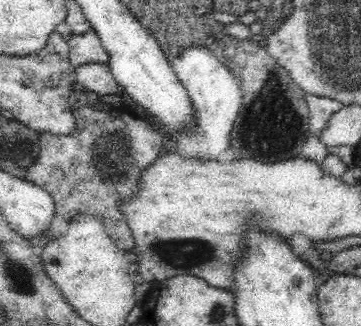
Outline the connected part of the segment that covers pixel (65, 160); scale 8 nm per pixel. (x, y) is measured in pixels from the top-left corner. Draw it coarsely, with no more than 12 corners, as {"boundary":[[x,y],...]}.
{"boundary":[[95,106],[39,132],[26,180],[135,253],[119,199],[160,157],[148,119]]}

